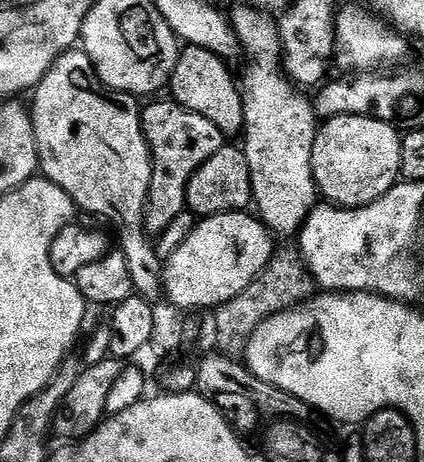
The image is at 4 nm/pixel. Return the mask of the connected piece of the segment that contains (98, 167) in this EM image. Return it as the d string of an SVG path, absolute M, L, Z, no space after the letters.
M81 50L67 52L41 78L33 90L35 101L29 104L31 125L35 128L35 141L39 147L39 166L42 175L53 181L75 201L76 209L92 212L108 220L119 231L118 247L129 262L129 274L135 292L144 300L154 301L163 286L163 265L156 245L151 244L145 227L147 195L151 189L151 147L143 133L141 104L127 92L112 92L100 86L89 73L89 58Z

